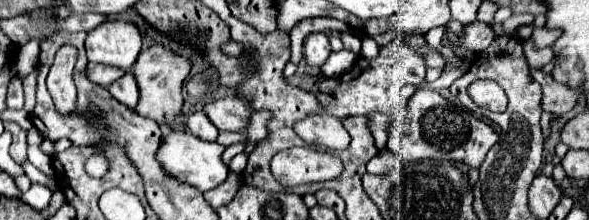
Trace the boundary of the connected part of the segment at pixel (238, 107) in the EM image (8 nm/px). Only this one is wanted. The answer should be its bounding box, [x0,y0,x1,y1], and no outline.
[203,97,249,133]

